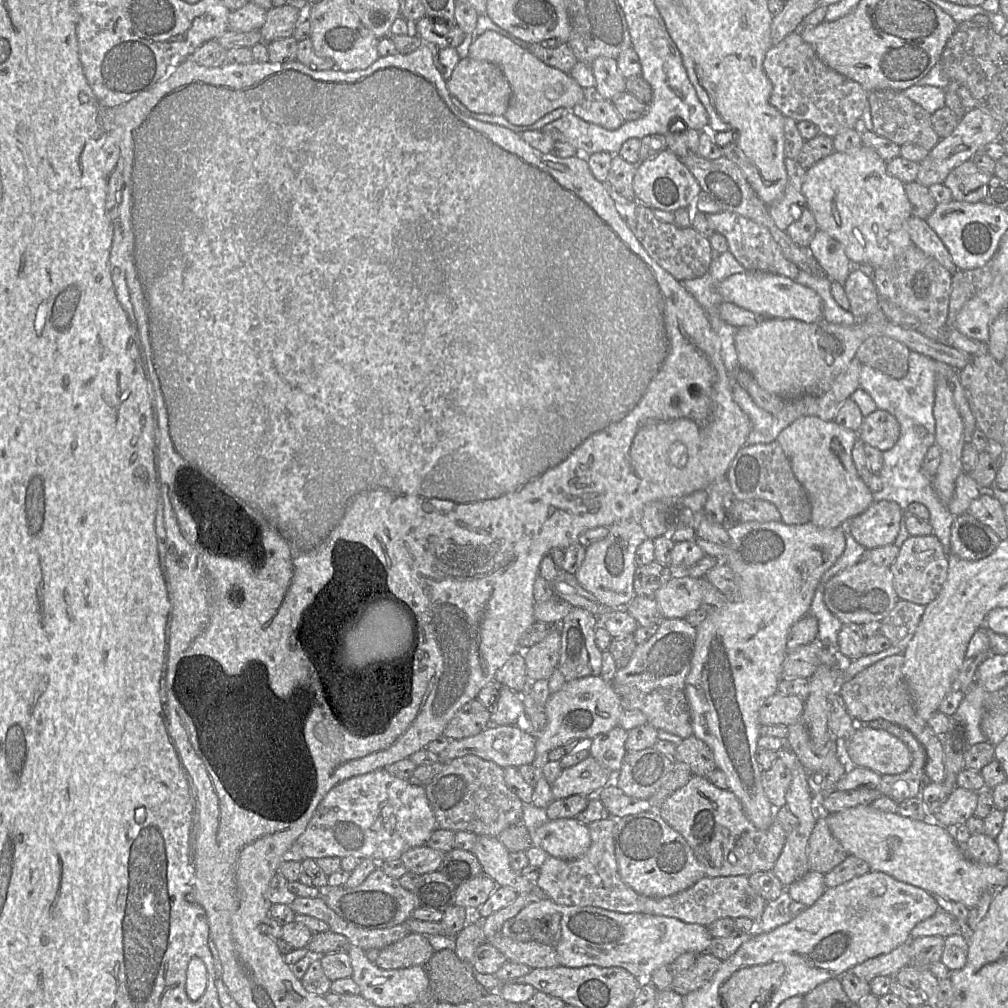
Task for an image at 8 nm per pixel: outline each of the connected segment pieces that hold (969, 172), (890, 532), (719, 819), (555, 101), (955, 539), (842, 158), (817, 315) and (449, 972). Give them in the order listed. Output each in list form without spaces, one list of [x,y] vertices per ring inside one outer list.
[[[968,160],[953,168],[943,184],[949,188],[954,200],[976,203],[984,199],[993,176],[980,170],[972,160]]]
[[[873,502],[864,512],[851,518],[846,529],[865,549],[894,544],[904,511],[896,502]]]
[[[692,775],[688,782],[669,796],[658,810],[664,821],[687,841],[697,860],[705,867],[705,876],[737,876],[773,869],[784,846],[787,833],[778,821],[767,830],[757,829],[747,818],[738,798],[729,789],[720,789],[705,776]]]
[[[487,30],[475,38],[469,47],[468,56],[495,64],[503,72],[512,90],[504,117],[514,125],[533,124],[557,108],[572,109],[588,98],[588,90],[579,86],[569,74],[544,64],[528,50],[495,31]]]
[[[965,513],[954,518],[950,551],[959,558],[970,561],[983,559],[994,552],[1000,541],[990,527],[973,516]]]
[[[865,146],[849,152],[834,151],[809,168],[803,181],[807,208],[813,213],[818,228],[839,241],[848,259],[857,264],[879,267],[891,263],[914,244],[907,231],[907,219],[912,212],[904,183],[887,173],[886,163],[873,149]]]
[[[763,272],[737,273],[718,285],[723,302],[733,303],[741,308],[771,319],[796,319],[814,323],[823,319],[822,300],[809,287],[788,277]]]
[[[452,949],[434,952],[425,968],[430,990],[439,1002],[460,1004],[489,993],[476,980],[472,965],[459,959]]]

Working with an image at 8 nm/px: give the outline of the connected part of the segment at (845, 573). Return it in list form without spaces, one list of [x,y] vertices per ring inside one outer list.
[[[860,560],[828,580],[823,585],[823,600],[828,610],[843,624],[862,626],[872,621],[882,621],[900,600],[893,585],[893,575],[887,566],[878,566],[869,560]]]

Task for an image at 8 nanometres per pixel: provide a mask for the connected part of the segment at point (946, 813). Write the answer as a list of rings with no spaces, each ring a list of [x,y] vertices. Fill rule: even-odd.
[[[957,786],[940,809],[929,819],[952,830],[960,824],[965,824],[970,817],[974,816],[977,800],[978,792]]]

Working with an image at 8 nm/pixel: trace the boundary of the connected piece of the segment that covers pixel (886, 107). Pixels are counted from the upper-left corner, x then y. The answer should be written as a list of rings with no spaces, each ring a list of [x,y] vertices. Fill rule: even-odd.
[[[875,90],[868,94],[868,103],[871,106],[873,132],[887,138],[895,144],[915,144],[931,151],[940,141],[931,124],[931,114],[915,103],[902,91]]]

